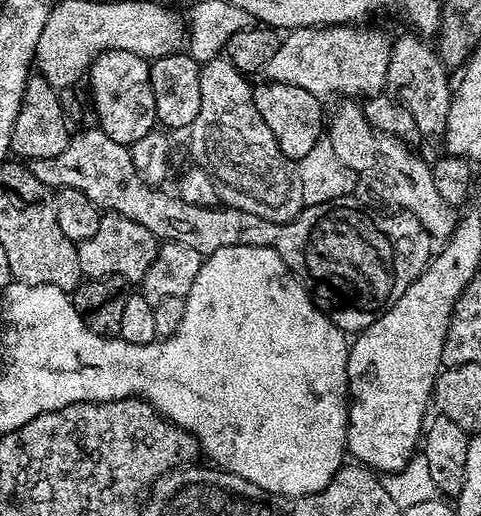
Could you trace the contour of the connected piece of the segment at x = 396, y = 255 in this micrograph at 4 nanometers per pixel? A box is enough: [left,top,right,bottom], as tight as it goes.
[29,128,433,332]

